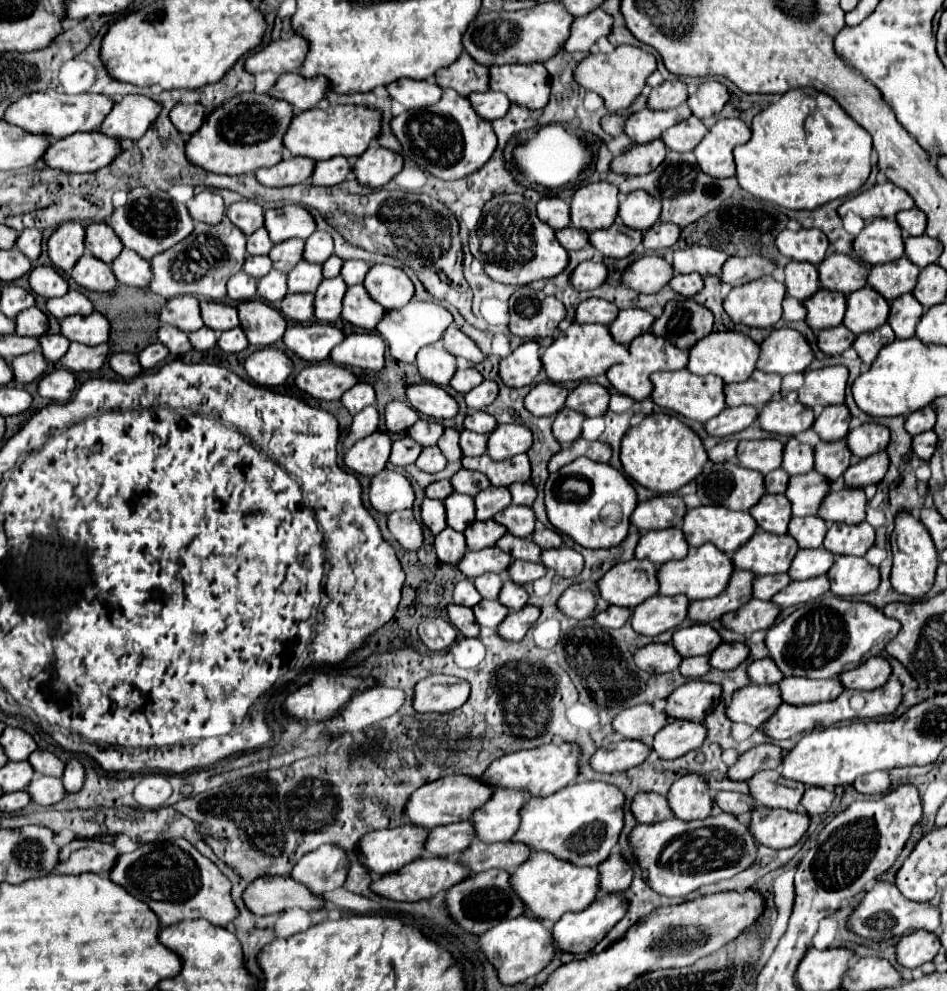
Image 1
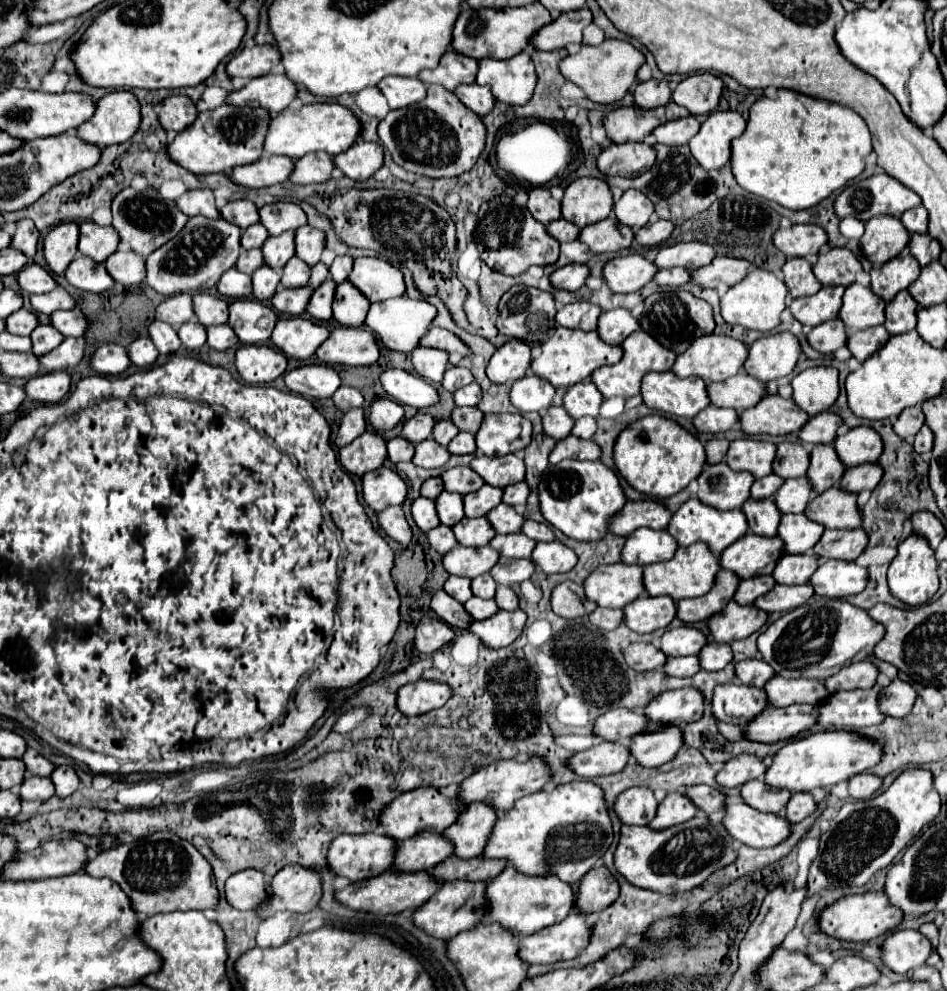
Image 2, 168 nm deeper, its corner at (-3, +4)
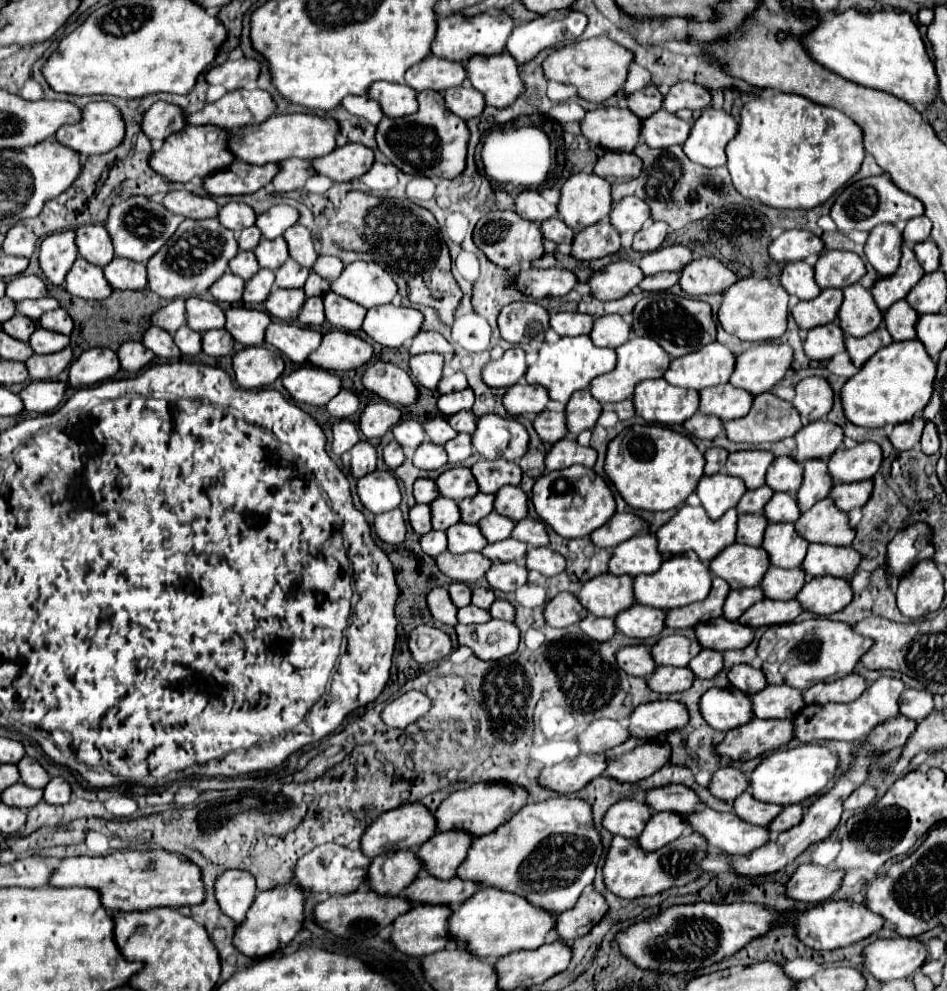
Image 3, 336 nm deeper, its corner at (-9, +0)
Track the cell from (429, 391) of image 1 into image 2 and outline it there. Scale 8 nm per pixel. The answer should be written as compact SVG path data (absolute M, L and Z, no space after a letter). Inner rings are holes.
M401 369L385 371L381 375L381 383L383 383L385 391L401 405L425 409L425 407L437 405L441 401L437 389L431 383L427 383L423 377L411 375Z

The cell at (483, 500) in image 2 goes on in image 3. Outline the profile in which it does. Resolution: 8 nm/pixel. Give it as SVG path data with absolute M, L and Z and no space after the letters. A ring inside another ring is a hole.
M477 493L473 499L463 499L459 503L459 511L463 523L477 523L479 519L493 511L493 495Z

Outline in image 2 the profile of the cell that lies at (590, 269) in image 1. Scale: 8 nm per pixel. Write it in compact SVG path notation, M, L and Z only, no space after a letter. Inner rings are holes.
M565 265L557 271L551 273L551 285L557 289L567 289L567 291L579 291L585 285L585 279L589 277L589 267L587 265Z

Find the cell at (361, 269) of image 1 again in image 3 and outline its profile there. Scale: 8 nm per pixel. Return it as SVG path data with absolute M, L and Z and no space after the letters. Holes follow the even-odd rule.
M319 255L317 257L317 263L313 265L311 269L313 273L319 273L323 279L327 281L333 281L337 279L337 275L341 275L343 271L343 261L339 257L325 257L325 255Z

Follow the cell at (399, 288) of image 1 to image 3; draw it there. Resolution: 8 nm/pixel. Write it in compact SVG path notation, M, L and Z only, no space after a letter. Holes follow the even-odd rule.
M355 261L345 265L343 273L331 281L331 291L369 309L391 303L397 295L397 285L379 263Z

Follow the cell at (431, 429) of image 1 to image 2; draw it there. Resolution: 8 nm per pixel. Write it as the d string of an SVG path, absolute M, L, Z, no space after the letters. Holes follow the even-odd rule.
M417 413L415 417L407 419L407 423L403 425L403 437L409 439L411 443L421 443L425 439L429 439L433 435L433 427L435 427L435 419L431 415L425 413Z

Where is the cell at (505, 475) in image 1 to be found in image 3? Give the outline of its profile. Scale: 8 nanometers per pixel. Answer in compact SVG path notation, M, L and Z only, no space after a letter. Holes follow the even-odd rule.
M479 459L471 467L479 491L481 493L497 493L503 485L519 485L521 483L521 469L513 461L497 459L497 461L487 461Z

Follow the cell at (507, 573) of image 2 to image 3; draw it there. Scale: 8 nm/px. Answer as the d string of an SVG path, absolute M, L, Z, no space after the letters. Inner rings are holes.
M519 561L505 563L505 565L495 565L493 563L489 567L489 571L485 573L485 581L495 591L513 593L517 587L521 587L521 585L527 583L527 569Z

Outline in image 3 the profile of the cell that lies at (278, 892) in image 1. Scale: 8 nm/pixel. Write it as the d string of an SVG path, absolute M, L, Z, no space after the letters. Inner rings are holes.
M227 869L215 881L215 899L225 915L241 923L255 899L255 879L239 869Z

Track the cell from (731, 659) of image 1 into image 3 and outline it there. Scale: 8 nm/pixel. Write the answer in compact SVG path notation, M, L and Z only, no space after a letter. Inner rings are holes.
M703 649L691 663L689 669L693 669L693 675L699 679L713 679L723 669L723 655L719 651Z

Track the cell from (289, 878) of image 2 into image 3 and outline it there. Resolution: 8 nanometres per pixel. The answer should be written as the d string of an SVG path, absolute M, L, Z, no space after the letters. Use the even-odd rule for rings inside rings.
M287 883L279 885L271 891L263 891L257 895L255 903L251 905L245 921L237 927L233 935L233 945L247 957L269 957L275 951L287 947L291 939L297 935L303 923L303 907L305 907L305 891L301 891L297 885Z

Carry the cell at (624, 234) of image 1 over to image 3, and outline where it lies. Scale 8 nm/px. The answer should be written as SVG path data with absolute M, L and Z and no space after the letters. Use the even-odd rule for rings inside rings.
M601 219L599 223L585 227L573 237L571 255L575 259L599 259L617 253L619 247L619 233L613 231L609 219Z

